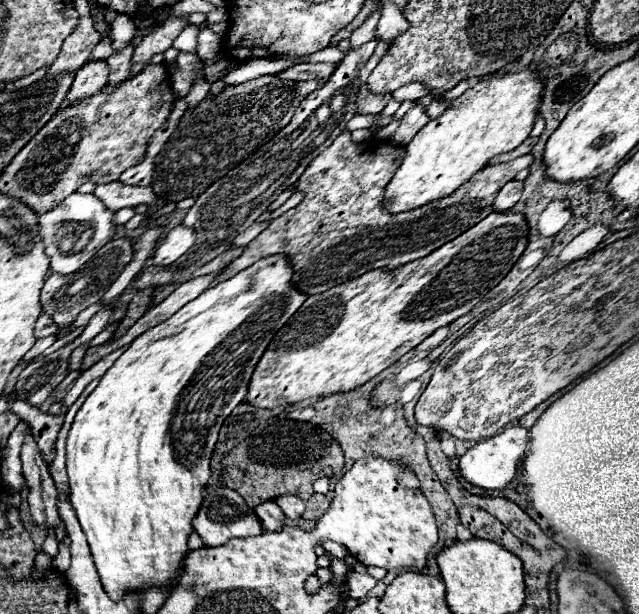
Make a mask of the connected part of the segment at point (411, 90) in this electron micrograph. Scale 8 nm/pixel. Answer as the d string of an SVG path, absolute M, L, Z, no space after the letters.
M412 82L412 84L406 84L406 86L398 88L398 90L394 90L394 92L392 92L392 98L404 102L404 100L416 100L416 98L422 98L422 96L426 96L426 94L432 94L432 92L430 92L424 84Z

